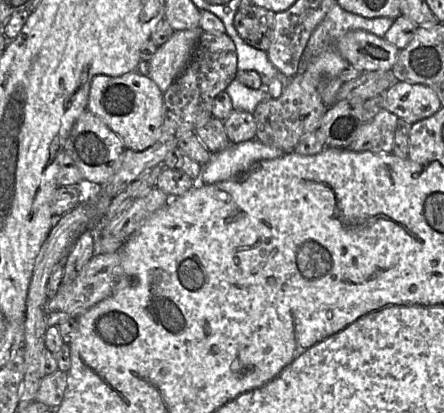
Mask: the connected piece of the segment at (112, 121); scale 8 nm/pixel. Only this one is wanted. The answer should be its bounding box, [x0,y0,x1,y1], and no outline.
[87,70,163,152]

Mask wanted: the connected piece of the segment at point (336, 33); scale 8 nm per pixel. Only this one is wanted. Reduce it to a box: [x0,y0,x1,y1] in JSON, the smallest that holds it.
[300,2,393,107]

